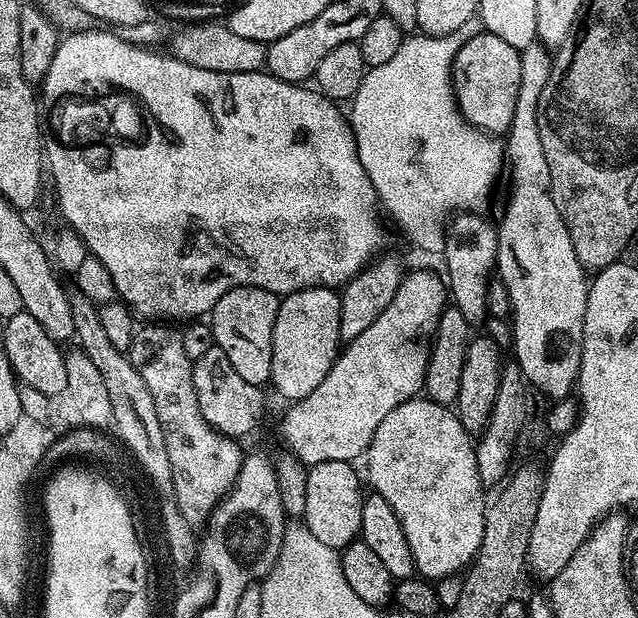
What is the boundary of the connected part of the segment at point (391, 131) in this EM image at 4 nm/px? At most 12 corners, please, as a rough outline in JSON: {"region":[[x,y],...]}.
{"region":[[479,23],[403,37],[348,106],[385,213],[442,254],[503,143],[468,125],[454,57]]}

